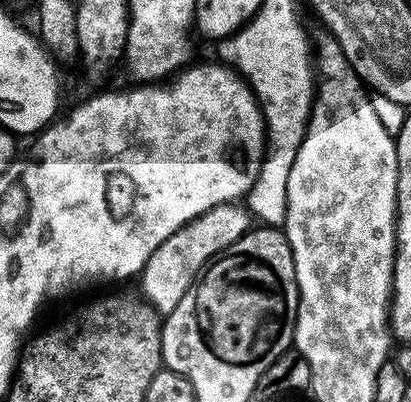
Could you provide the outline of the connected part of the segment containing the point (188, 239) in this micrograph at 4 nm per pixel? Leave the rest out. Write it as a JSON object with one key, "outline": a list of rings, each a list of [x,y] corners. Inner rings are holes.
{"outline":[[[243,204],[219,205],[198,215],[193,221],[187,221],[182,228],[174,231],[174,235],[170,235],[170,239],[163,241],[152,252],[139,274],[138,282],[140,281],[141,287],[148,292],[147,300],[158,313],[162,315],[172,313],[174,307],[178,307],[182,295],[188,293],[209,262],[225,251],[231,250],[237,241],[243,239],[250,229],[248,217],[250,218],[249,210]]]}

